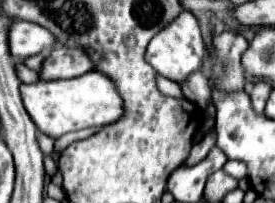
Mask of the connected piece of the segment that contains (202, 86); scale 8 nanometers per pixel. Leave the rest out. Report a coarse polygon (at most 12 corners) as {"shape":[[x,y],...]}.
{"shape":[[191,72],[179,86],[187,100],[207,108],[211,88],[201,72]]}

